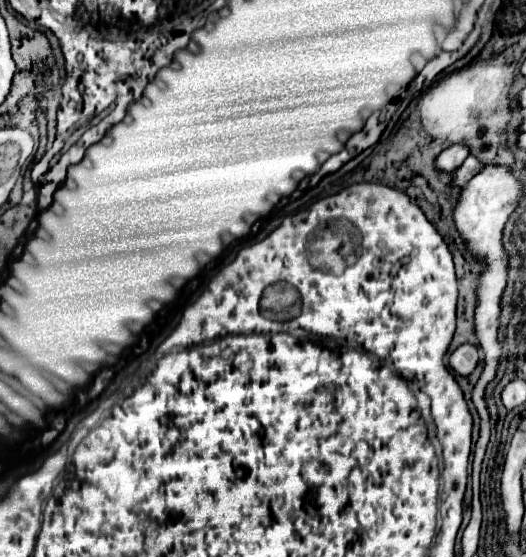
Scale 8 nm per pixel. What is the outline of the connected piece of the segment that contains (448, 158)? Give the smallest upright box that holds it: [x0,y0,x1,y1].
[436,144,470,172]

